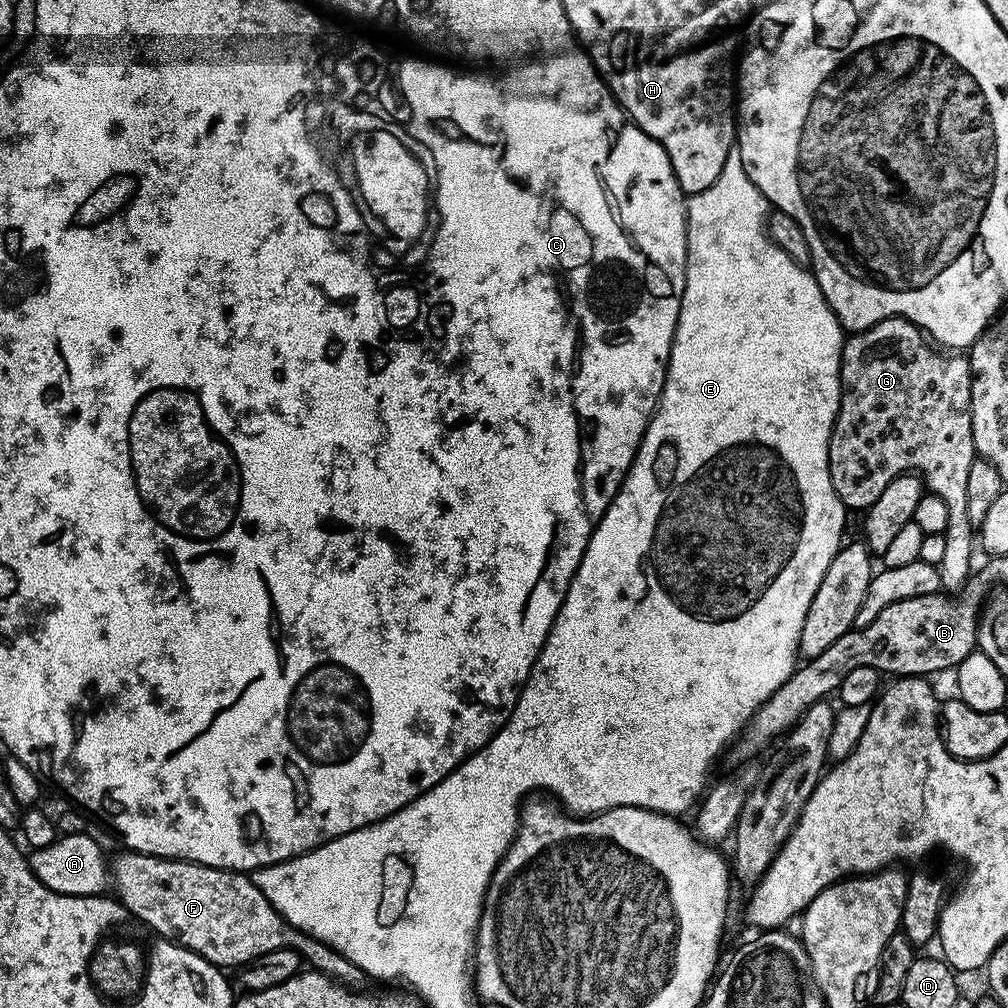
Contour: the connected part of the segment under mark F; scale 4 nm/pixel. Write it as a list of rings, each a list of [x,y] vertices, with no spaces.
[[[131,849],[120,852],[110,862],[115,895],[124,909],[135,919],[137,916],[146,927],[153,928],[157,937],[197,952],[221,970],[239,969],[262,954],[270,954],[270,950],[295,948],[313,972],[329,976],[353,990],[363,989],[367,985],[364,983],[369,983],[369,976],[338,954],[338,950],[290,927],[247,873],[206,867],[187,860],[168,860]]]

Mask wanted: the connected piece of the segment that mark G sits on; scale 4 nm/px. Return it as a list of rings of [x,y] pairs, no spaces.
[[[891,316],[874,326],[870,326],[864,332],[853,332],[845,339],[844,349],[840,355],[840,412],[836,416],[836,421],[832,427],[832,437],[828,443],[830,482],[836,493],[840,495],[840,501],[844,503],[845,509],[860,508],[859,510],[867,510],[871,504],[878,502],[882,490],[886,490],[886,486],[890,486],[890,482],[894,482],[894,478],[905,474],[919,474],[923,479],[925,489],[938,494],[938,498],[942,498],[946,502],[946,508],[949,511],[949,521],[944,531],[945,553],[942,554],[942,562],[938,567],[941,589],[950,594],[961,590],[965,581],[972,574],[970,568],[972,566],[972,552],[976,550],[976,532],[966,515],[966,481],[970,475],[970,466],[977,458],[974,434],[972,433],[972,366],[967,355],[949,354],[947,351],[937,350],[930,343],[929,337],[915,324],[905,320],[903,316]]]

